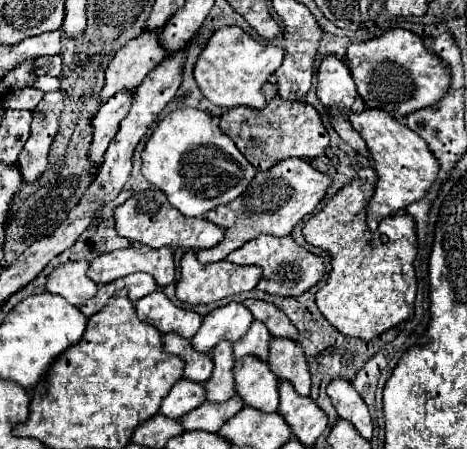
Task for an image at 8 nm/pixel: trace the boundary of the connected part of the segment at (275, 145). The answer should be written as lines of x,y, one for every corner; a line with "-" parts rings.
267,82
263,86
263,94
267,98
267,106
263,110
255,110
249,106
231,108
221,116
219,126
225,134
237,142
237,148
245,154
245,158
261,172
273,168
277,162
297,156
297,158
317,158
329,146
329,134
323,126
321,114
315,106
307,102
287,102
277,94
277,84

